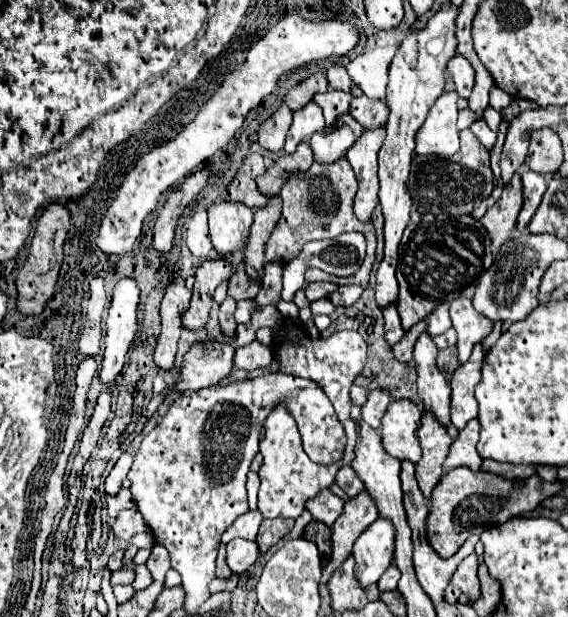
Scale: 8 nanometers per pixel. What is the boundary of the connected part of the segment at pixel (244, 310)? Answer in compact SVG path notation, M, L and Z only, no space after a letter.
M241 300L241 302L237 302L237 308L234 314L236 322L238 324L248 322L255 308L259 308L259 304L255 300Z

